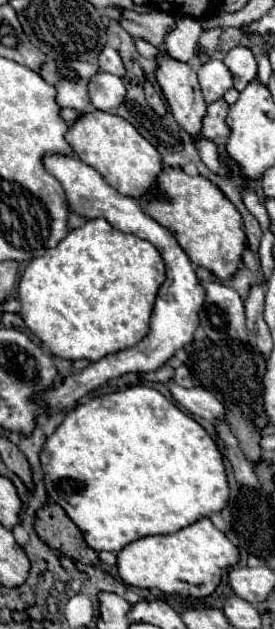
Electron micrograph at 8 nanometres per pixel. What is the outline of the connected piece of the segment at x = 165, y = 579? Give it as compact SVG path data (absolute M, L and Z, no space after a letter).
M201 518L179 532L145 536L117 554L117 568L125 584L135 588L157 588L163 594L183 598L207 598L215 592L225 570L239 562L239 550L219 532L209 518Z

